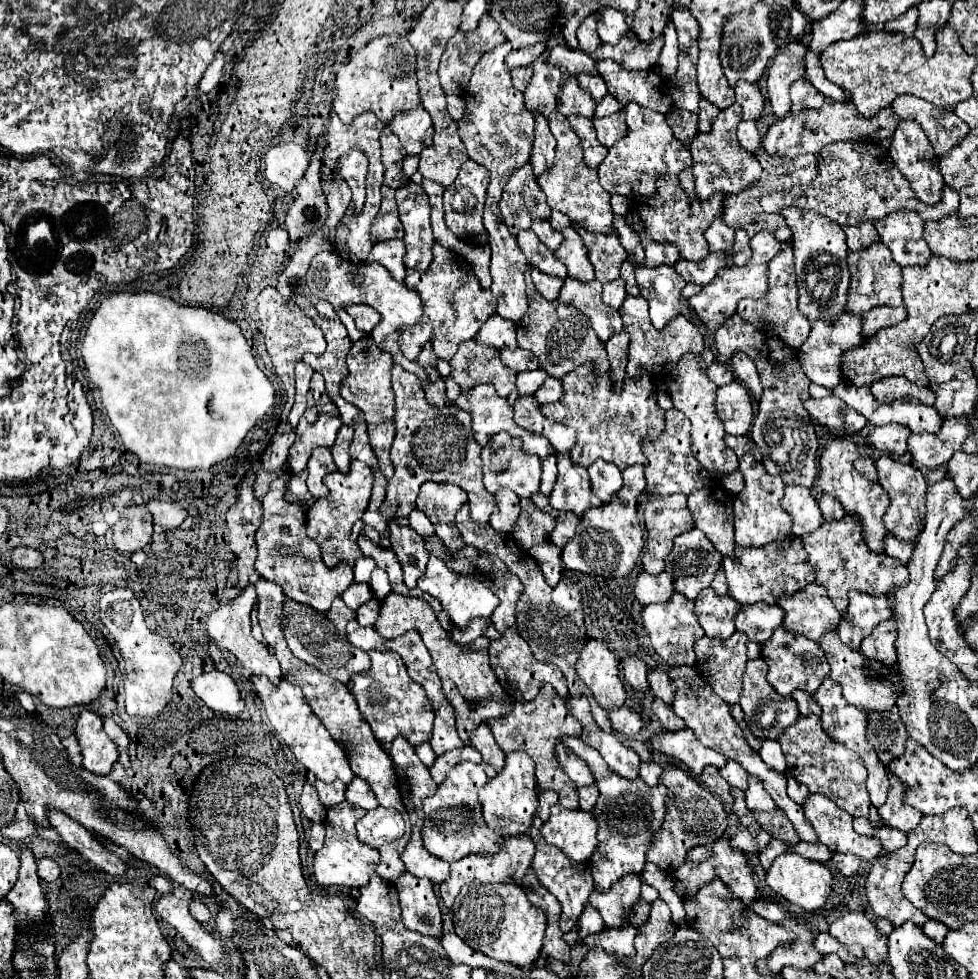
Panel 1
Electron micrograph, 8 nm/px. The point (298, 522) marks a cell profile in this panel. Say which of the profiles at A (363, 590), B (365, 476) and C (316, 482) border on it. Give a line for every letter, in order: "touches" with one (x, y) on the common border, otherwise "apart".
A: touches (345, 590)
B: touches (320, 548)
C: apart

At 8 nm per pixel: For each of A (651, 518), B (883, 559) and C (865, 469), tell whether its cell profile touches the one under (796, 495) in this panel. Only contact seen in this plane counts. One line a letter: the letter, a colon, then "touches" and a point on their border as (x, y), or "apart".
A: apart
B: touches (814, 529)
C: apart

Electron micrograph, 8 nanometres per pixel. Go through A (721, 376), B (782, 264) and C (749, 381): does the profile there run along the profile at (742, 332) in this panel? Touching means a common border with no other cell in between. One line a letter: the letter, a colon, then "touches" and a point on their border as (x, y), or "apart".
A: touches (722, 362)
B: touches (750, 323)
C: touches (744, 352)

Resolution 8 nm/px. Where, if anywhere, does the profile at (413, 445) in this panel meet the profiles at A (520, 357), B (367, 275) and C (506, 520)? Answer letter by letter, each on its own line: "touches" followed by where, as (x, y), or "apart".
A: apart
B: touches (408, 371)
C: touches (492, 509)

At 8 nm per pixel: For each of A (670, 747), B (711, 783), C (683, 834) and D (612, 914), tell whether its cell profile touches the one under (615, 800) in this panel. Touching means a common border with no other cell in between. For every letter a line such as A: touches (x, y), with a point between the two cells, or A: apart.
A: apart
B: apart
C: touches (662, 819)
D: touches (615, 882)

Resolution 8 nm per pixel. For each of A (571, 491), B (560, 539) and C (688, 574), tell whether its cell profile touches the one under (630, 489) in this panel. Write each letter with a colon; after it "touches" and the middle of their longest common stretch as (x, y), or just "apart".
A: touches (586, 509)
B: touches (574, 534)
C: apart

